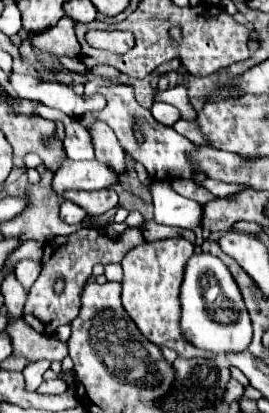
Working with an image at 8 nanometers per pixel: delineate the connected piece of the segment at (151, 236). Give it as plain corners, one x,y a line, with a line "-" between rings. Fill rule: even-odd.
147,221
141,225
143,229
143,235
147,241
157,241
157,239
171,239
171,237
177,237
177,235
189,235
193,231
189,229
181,229
181,227
167,227
167,225
159,225
159,223
153,223
153,221

